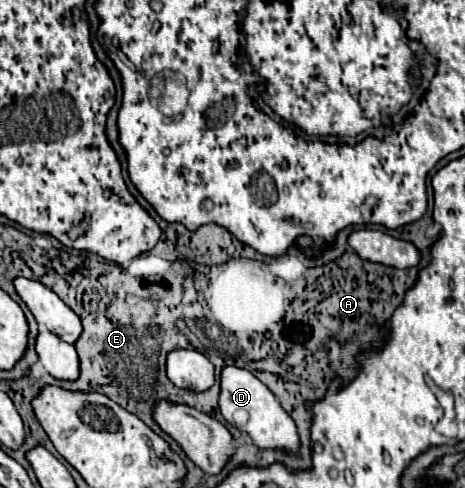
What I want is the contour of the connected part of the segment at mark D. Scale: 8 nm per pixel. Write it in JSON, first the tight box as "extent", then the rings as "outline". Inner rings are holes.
{"extent":[219,365,299,451],"outline":[[[223,365],[219,375],[219,385],[221,385],[219,409],[221,409],[221,415],[227,419],[227,423],[231,423],[241,431],[247,431],[253,443],[261,449],[297,451],[299,437],[297,437],[297,427],[293,419],[283,411],[283,407],[269,391],[269,387],[261,383],[251,371],[235,365]]]}

